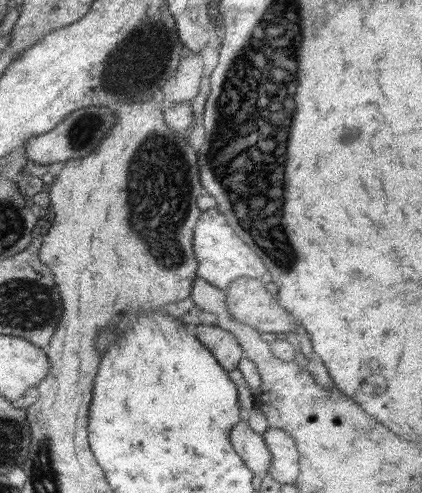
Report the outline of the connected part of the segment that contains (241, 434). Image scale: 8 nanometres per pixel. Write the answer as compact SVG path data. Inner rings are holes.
M242 417L230 431L230 442L242 457L244 464L256 475L265 476L272 464L272 454L262 435L252 431L248 421Z

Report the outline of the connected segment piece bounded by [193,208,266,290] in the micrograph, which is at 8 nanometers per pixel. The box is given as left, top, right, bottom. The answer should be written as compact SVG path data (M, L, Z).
M216 208L202 212L193 232L193 249L198 261L197 276L220 290L226 290L237 278L259 279L266 274L262 259L232 232L232 228Z

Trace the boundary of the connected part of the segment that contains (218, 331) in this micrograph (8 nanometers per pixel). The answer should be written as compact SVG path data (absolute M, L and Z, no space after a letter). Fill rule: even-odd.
M198 324L192 328L196 338L216 357L225 371L238 369L240 359L245 356L234 334L216 325Z

